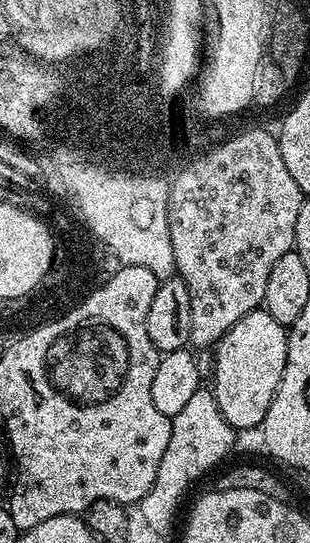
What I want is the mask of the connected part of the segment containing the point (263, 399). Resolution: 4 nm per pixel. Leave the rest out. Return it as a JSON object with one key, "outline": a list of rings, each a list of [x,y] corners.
{"outline":[[[259,307],[244,315],[244,319],[240,319],[216,342],[212,390],[223,419],[235,431],[250,429],[253,425],[255,428],[256,423],[268,415],[268,407],[284,375],[287,336],[287,326],[276,323],[265,308]]]}

